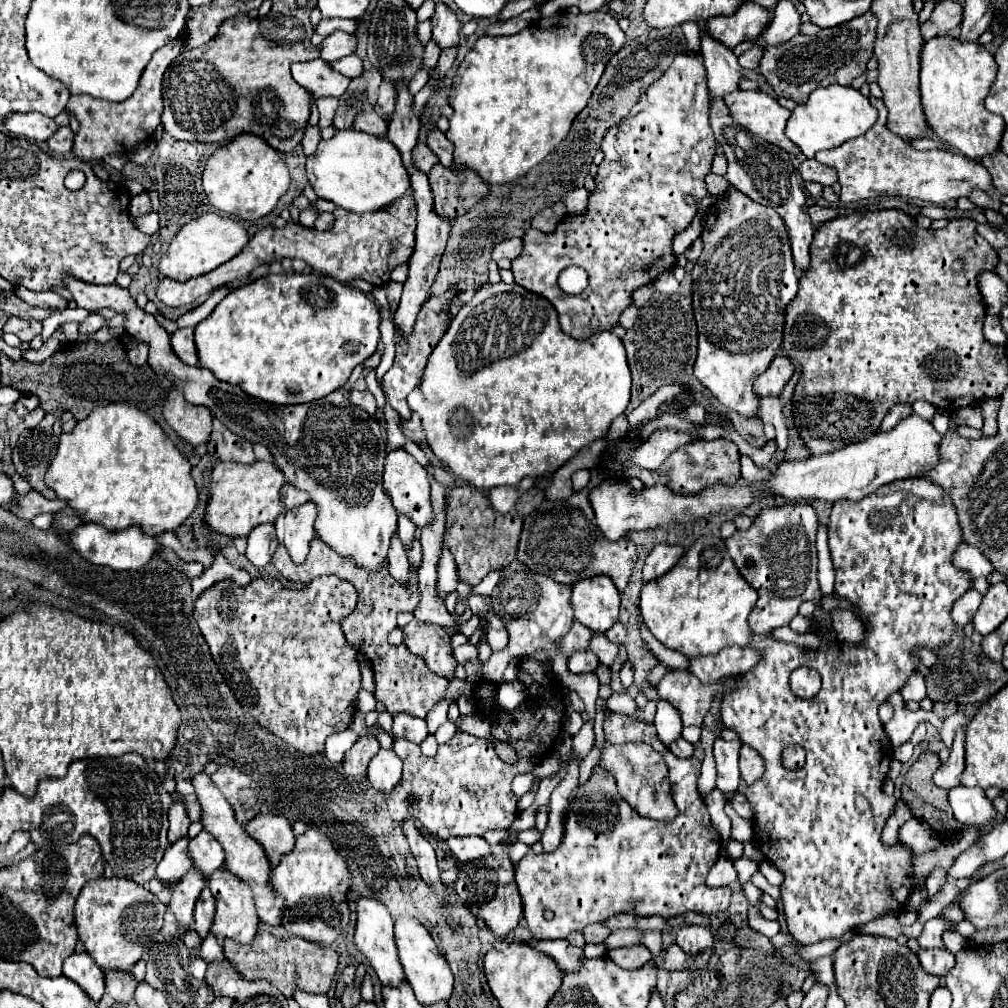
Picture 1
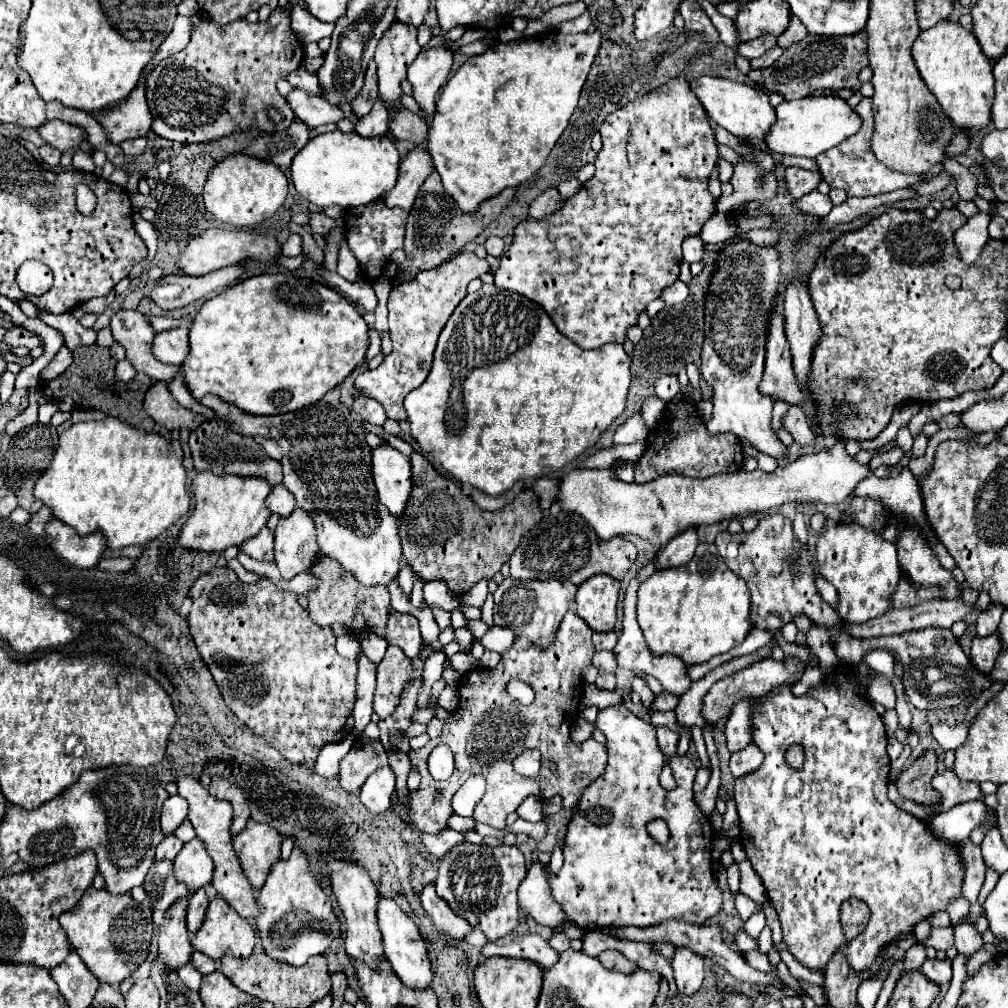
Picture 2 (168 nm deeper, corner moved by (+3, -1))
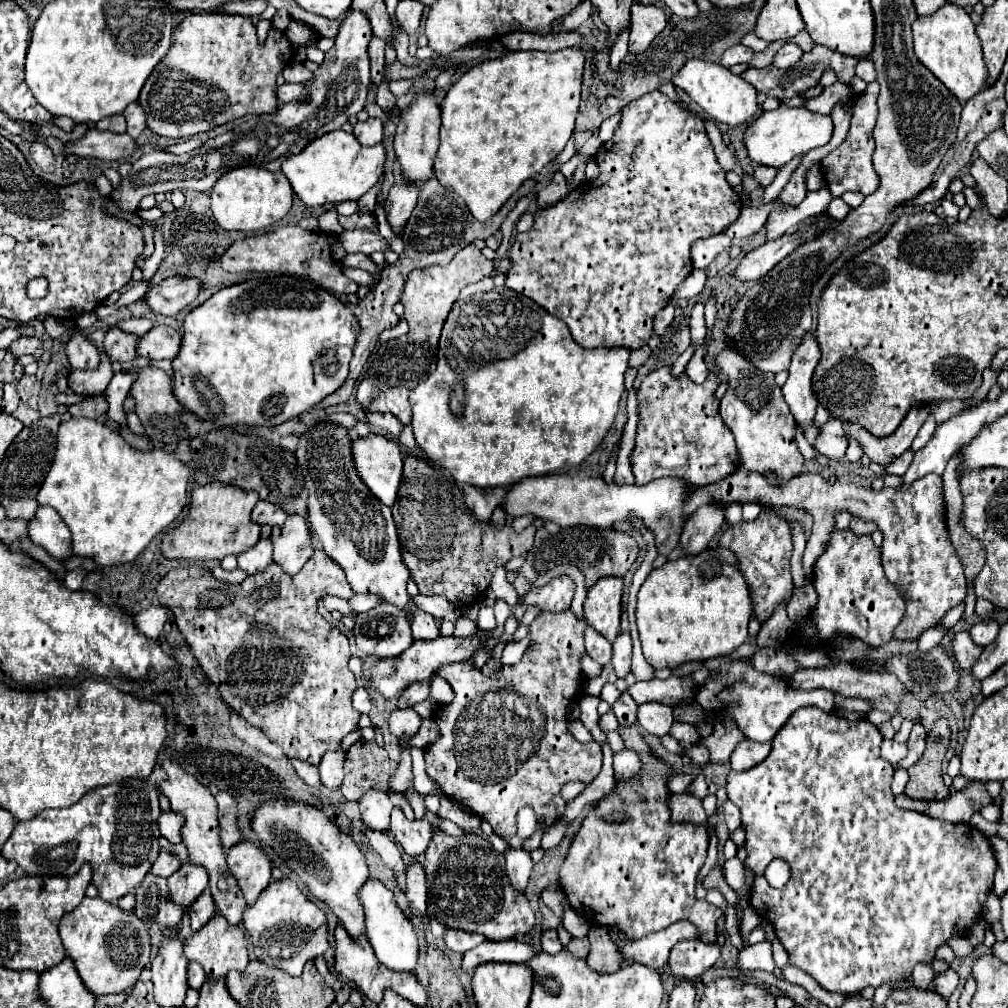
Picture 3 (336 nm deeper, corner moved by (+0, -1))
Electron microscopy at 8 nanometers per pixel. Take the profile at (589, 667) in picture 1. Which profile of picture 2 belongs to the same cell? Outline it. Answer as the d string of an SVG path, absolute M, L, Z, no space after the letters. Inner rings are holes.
M596 652L592 658L592 666L598 668L600 672L614 672L616 660L612 658L612 652Z

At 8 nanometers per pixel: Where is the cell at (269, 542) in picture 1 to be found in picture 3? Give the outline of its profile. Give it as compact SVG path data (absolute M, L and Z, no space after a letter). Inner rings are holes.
M259 540L251 550L247 550L247 554L241 554L237 560L239 568L247 574L263 572L271 564L271 542Z

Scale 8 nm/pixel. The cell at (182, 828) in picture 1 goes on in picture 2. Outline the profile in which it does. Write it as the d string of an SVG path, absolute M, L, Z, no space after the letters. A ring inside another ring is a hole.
M168 834L168 836L160 842L160 846L156 848L156 860L164 860L164 858L174 860L182 846L184 846L182 840L178 840L174 834Z

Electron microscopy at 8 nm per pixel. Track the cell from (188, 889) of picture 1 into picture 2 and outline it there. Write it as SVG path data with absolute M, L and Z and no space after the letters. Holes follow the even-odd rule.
M180 898L178 902L174 902L166 910L164 922L160 926L158 952L168 968L180 968L190 960L194 952L186 928L186 906L188 906L188 898Z

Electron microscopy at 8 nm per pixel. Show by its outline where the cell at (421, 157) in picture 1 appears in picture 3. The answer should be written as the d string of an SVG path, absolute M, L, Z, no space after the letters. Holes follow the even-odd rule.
M401 184L401 186L391 188L391 192L385 200L385 212L387 212L387 222L389 222L391 230L399 230L405 226L405 222L409 220L413 208L417 204L417 196L419 196L417 186Z

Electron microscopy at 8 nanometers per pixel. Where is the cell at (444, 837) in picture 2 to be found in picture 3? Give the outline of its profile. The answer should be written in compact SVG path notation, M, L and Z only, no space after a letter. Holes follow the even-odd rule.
M395 808L391 814L389 832L409 856L425 854L425 848L431 842L431 824L427 820L409 822L401 812L401 808Z

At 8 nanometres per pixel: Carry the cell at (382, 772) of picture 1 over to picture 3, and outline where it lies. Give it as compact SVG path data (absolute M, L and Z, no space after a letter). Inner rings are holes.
M369 790L361 800L359 800L359 812L361 820L367 828L371 830L381 830L385 832L389 826L389 816L391 816L393 804L387 796L387 792L381 790Z

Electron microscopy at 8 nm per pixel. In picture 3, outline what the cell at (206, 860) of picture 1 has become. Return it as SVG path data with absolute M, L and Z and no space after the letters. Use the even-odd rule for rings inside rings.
M187 862L173 876L167 878L167 890L171 902L187 912L195 898L207 890L207 872Z

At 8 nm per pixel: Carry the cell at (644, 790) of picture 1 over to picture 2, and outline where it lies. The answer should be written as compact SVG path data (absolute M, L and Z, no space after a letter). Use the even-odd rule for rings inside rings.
M568 612L560 624L560 634L556 642L546 652L536 650L524 638L516 638L514 646L502 654L502 660L496 668L476 668L462 676L458 692L460 706L452 716L452 722L444 724L442 736L432 739L420 750L410 750L408 758L414 770L420 774L418 790L410 792L406 802L400 796L392 796L392 814L404 820L404 824L420 834L438 834L448 828L452 816L452 796L472 774L482 774L486 780L486 792L476 806L476 822L488 824L502 830L506 826L506 816L514 812L522 800L534 794L540 800L548 800L556 794L562 798L562 808L574 808L582 790L594 782L606 768L606 748L594 738L588 738L584 744L570 742L570 726L576 720L578 700L580 700L580 674L590 666L594 654L592 630L578 618L576 612ZM522 678L522 682L536 682L536 698L530 706L514 702L504 686L508 680ZM436 742L444 742L454 752L456 768L446 782L436 782L428 772L428 756ZM536 748L542 754L540 774L526 778L514 772L512 760L520 752ZM550 762L556 762L556 770L550 770Z

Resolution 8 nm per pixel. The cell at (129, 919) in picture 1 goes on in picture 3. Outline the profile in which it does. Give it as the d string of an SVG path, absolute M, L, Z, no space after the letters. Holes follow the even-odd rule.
M99 896L83 898L79 908L67 912L59 922L59 936L83 986L95 996L119 994L133 988L149 962L147 924L119 906L103 902Z

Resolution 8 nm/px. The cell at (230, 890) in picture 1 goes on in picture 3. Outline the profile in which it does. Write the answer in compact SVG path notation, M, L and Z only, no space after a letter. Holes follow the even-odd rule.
M219 914L215 918L211 918L211 922L207 922L201 930L193 932L189 940L183 942L183 952L189 962L201 964L207 978L215 978L215 980L225 978L229 970L241 972L249 964L247 934L243 934L243 930L239 926L227 926L227 920Z

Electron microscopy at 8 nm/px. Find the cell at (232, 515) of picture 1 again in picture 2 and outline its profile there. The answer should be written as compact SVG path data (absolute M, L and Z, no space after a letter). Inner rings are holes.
M200 472L192 480L194 488L194 512L186 520L180 530L180 544L192 550L204 552L222 552L230 546L240 546L244 540L256 536L272 516L272 512L264 506L266 496L272 486L264 478L258 476L216 476L212 472Z

